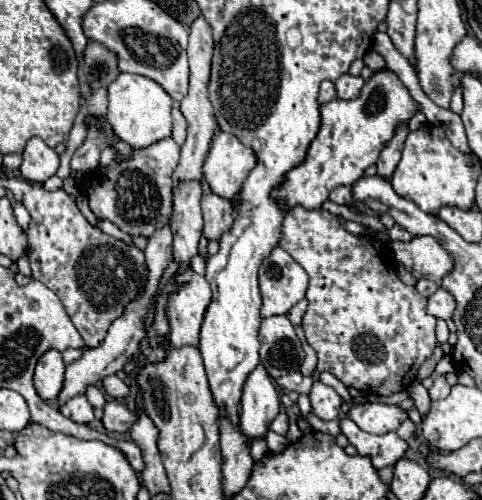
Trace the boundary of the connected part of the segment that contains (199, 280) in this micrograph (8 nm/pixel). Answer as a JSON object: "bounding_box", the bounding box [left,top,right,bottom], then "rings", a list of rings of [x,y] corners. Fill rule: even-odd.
{"bounding_box":[168,270,212,348],"rings":[[[188,270],[176,276],[178,290],[170,294],[168,318],[170,318],[170,342],[176,348],[198,346],[198,334],[204,320],[204,312],[212,300],[210,284],[204,276]]]}

